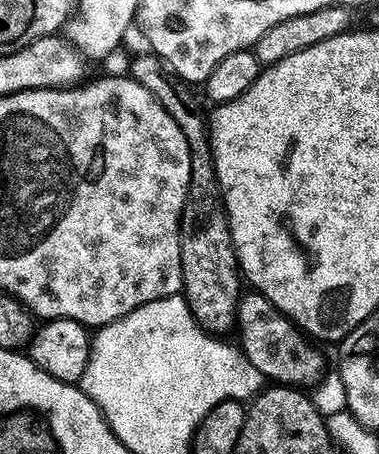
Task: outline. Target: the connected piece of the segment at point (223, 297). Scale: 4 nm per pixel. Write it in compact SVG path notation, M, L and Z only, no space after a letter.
M136 57L132 61L130 76L137 81L168 114L182 127L182 135L186 135L186 143L190 143L192 156L192 174L190 175L190 191L188 202L184 208L184 218L180 224L180 242L182 243L182 275L184 276L183 296L188 298L192 314L196 316L203 329L213 335L228 335L237 328L236 313L240 310L242 296L242 274L240 261L236 258L234 239L230 231L230 219L226 211L226 203L222 195L222 187L218 183L218 171L212 154L212 135L210 117L200 106L200 101L191 93L187 84L167 77L163 73L166 65L159 57Z

